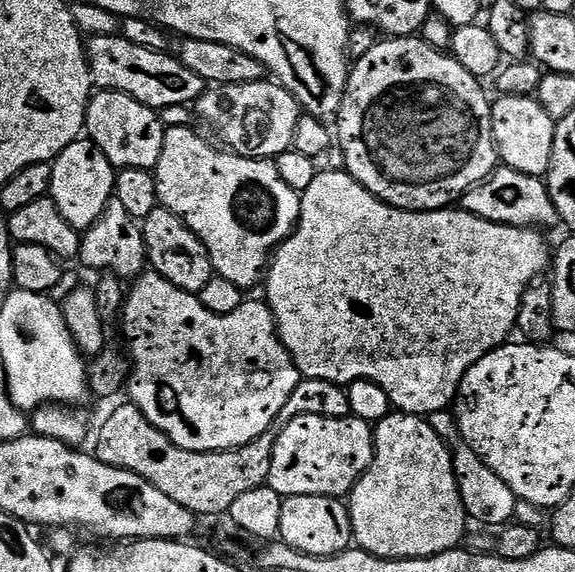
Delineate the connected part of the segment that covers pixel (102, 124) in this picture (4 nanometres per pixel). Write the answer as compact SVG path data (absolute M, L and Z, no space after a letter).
M96 90L87 107L86 138L90 139L105 157L115 166L116 172L123 170L145 170L154 172L157 161L161 161L161 149L165 149L167 127L156 108L145 105L120 91Z

